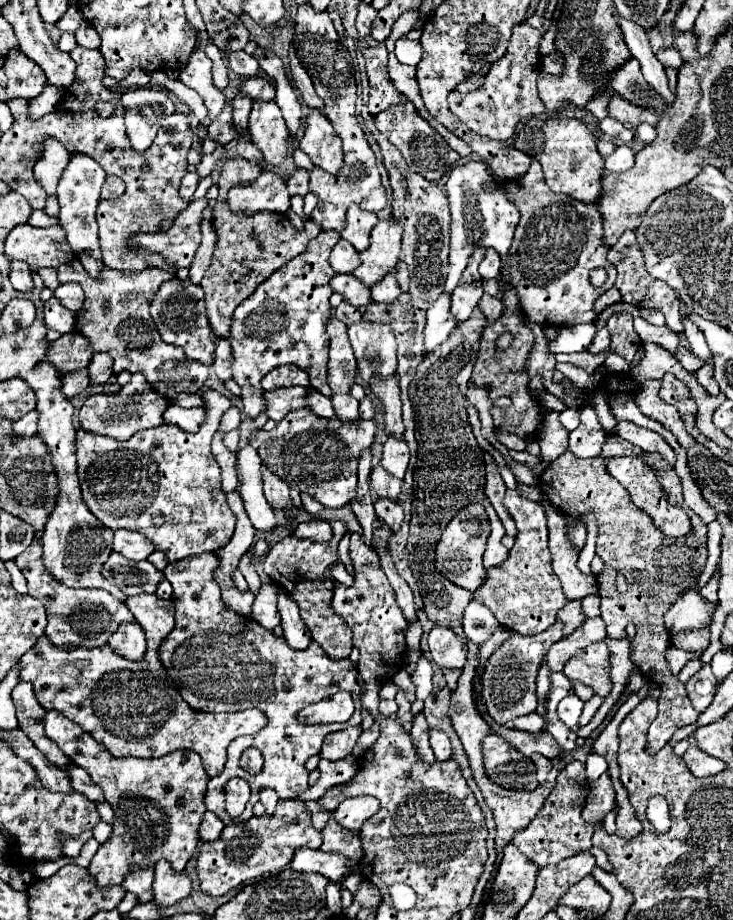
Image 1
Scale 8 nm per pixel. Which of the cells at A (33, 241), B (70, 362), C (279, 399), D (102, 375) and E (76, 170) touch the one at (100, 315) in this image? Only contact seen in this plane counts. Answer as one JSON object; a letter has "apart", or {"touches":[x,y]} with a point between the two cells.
{"A":{"touches":[65,262]},"B":{"touches":[87,339]},"C":"apart","D":{"touches":[111,359]},"E":{"touches":[87,270]}}

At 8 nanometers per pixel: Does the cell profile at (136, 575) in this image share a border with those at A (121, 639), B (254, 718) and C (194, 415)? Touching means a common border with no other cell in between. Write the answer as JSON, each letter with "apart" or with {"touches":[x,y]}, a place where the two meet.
{"A":"apart","B":{"touches":[141,593]},"C":"apart"}

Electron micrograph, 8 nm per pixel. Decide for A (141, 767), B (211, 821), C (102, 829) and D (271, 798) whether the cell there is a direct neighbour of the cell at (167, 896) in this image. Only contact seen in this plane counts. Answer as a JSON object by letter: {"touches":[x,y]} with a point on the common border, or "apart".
{"A":{"touches":[170,864]},"B":"apart","C":"apart","D":"apart"}

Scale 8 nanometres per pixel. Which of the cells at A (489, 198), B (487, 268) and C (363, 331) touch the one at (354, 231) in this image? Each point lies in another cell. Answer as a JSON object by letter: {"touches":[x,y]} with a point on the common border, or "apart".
{"A":"apart","B":"apart","C":"apart"}

